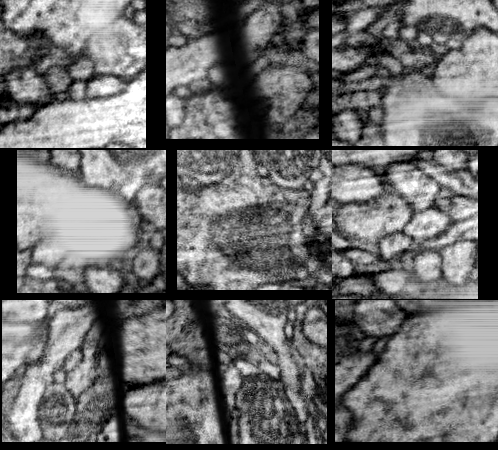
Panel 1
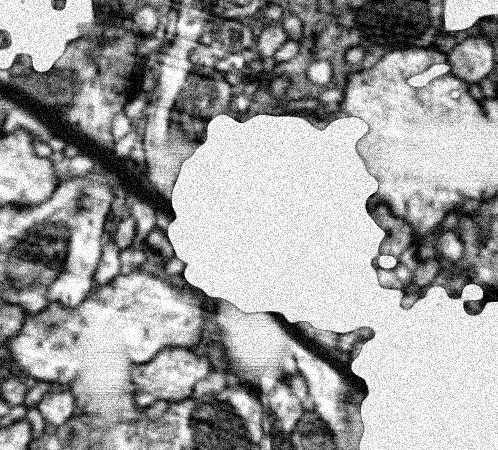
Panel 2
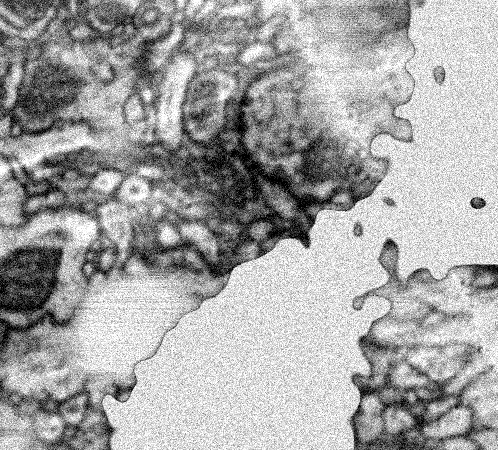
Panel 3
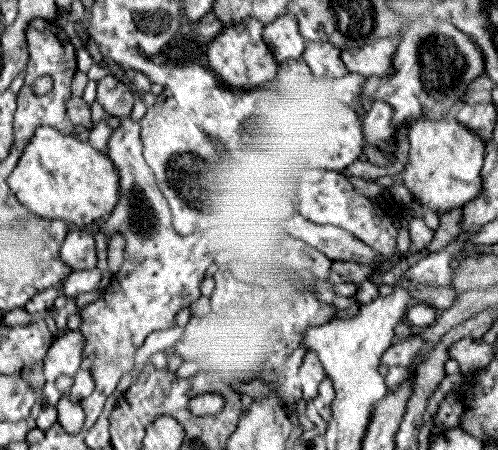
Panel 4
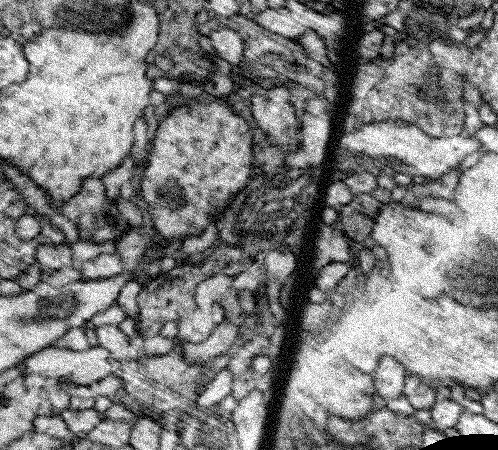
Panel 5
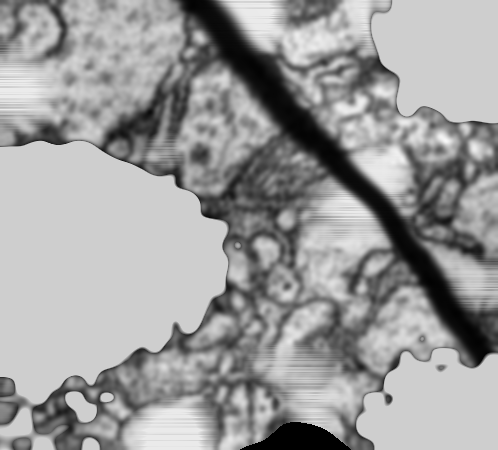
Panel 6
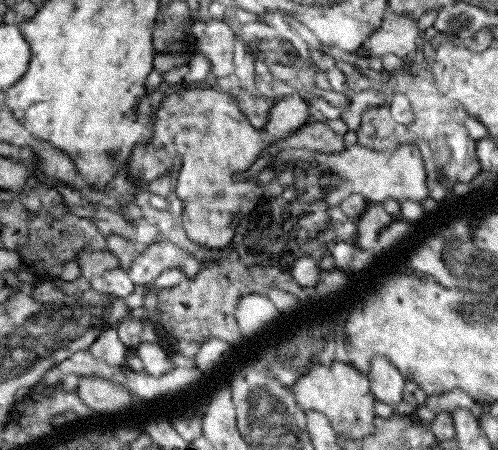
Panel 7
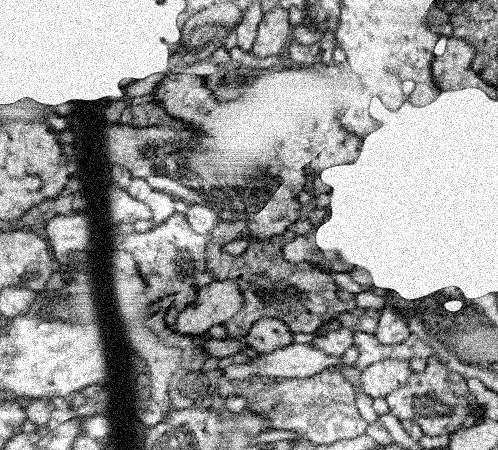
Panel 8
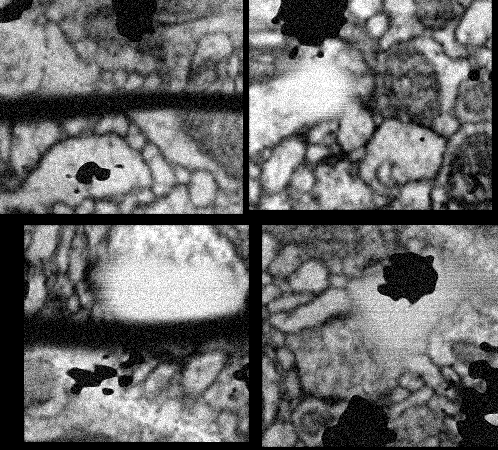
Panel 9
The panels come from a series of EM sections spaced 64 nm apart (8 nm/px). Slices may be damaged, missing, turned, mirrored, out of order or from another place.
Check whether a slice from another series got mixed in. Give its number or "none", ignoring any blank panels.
4

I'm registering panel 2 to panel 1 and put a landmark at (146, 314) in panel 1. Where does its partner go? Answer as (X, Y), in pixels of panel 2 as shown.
(167, 278)

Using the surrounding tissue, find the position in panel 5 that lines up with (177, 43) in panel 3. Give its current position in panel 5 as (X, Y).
(320, 78)

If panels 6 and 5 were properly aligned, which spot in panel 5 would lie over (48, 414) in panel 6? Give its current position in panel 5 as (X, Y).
(57, 422)

